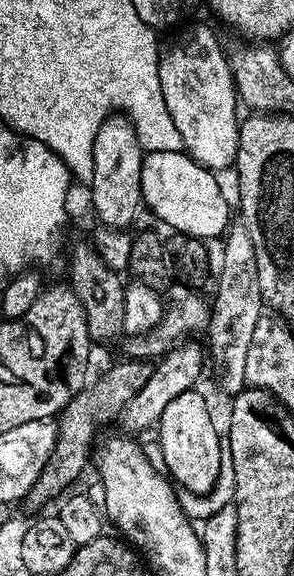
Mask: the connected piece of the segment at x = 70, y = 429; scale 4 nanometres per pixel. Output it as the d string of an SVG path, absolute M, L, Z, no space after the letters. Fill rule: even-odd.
M124 360L118 366L113 366L110 370L105 370L97 379L86 381L85 387L81 389L72 400L67 403L65 409L59 415L57 422L57 443L51 452L51 456L47 460L47 464L43 468L43 472L39 474L39 480L35 480L35 484L28 490L23 499L23 505L29 510L41 510L56 494L63 490L68 491L73 481L80 476L85 470L85 465L89 462L89 449L93 446L93 437L97 434L97 422L113 422L122 417L129 401L143 388L143 384L147 384L147 380L151 380L151 372L155 369L154 363L149 360Z

